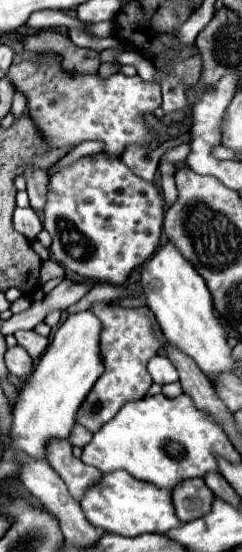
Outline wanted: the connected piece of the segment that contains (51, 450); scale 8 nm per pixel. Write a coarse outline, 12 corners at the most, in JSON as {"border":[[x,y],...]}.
{"border":[[48,440],[46,460],[78,502],[100,470],[72,454],[68,440]]}

